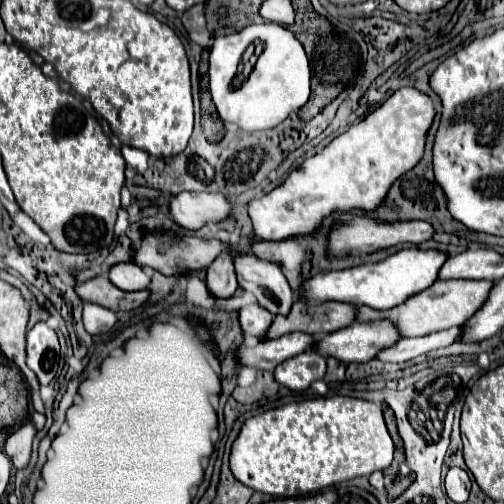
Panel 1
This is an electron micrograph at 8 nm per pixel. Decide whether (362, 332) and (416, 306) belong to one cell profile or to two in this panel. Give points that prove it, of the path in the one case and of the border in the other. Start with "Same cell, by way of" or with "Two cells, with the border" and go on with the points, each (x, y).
Two cells, with the border (356, 320), (358, 322), (371, 322), (372, 320), (390, 319), (396, 325), (396, 328), (398, 328), (399, 333), (402, 335), (402, 338)

